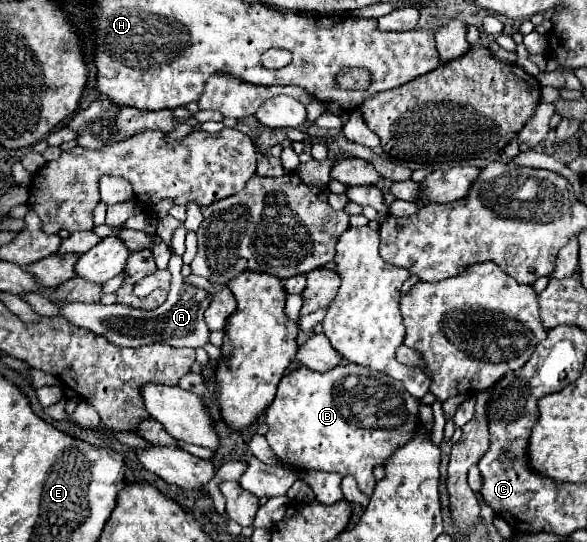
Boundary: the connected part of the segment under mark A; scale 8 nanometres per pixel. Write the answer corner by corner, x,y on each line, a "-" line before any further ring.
173,255
169,261
169,271
173,275
167,301
155,311
141,311
125,305
101,305
101,303
67,303
59,305
63,317
77,327
91,329
93,333
105,337
107,341
121,347
141,347
149,343
167,343
173,347
203,347
209,341
209,329
203,321
203,313
215,293
215,287
203,277
181,275
181,257

